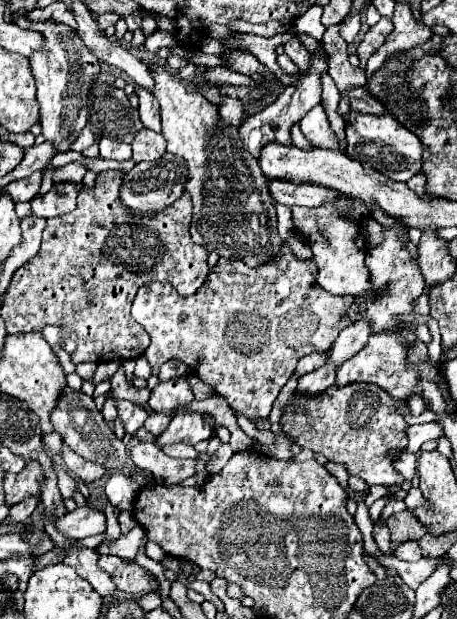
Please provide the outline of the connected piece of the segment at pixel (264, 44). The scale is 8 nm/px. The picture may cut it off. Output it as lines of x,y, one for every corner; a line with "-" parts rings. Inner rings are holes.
232,33
226,39
222,39
222,45
226,47
240,47
240,49
248,49
260,63
264,63
280,81
282,85
292,83
292,75
286,75
278,63
276,63
276,47
280,43
288,43
292,37
292,33
280,33
274,37
260,37
260,35
252,35
252,33

